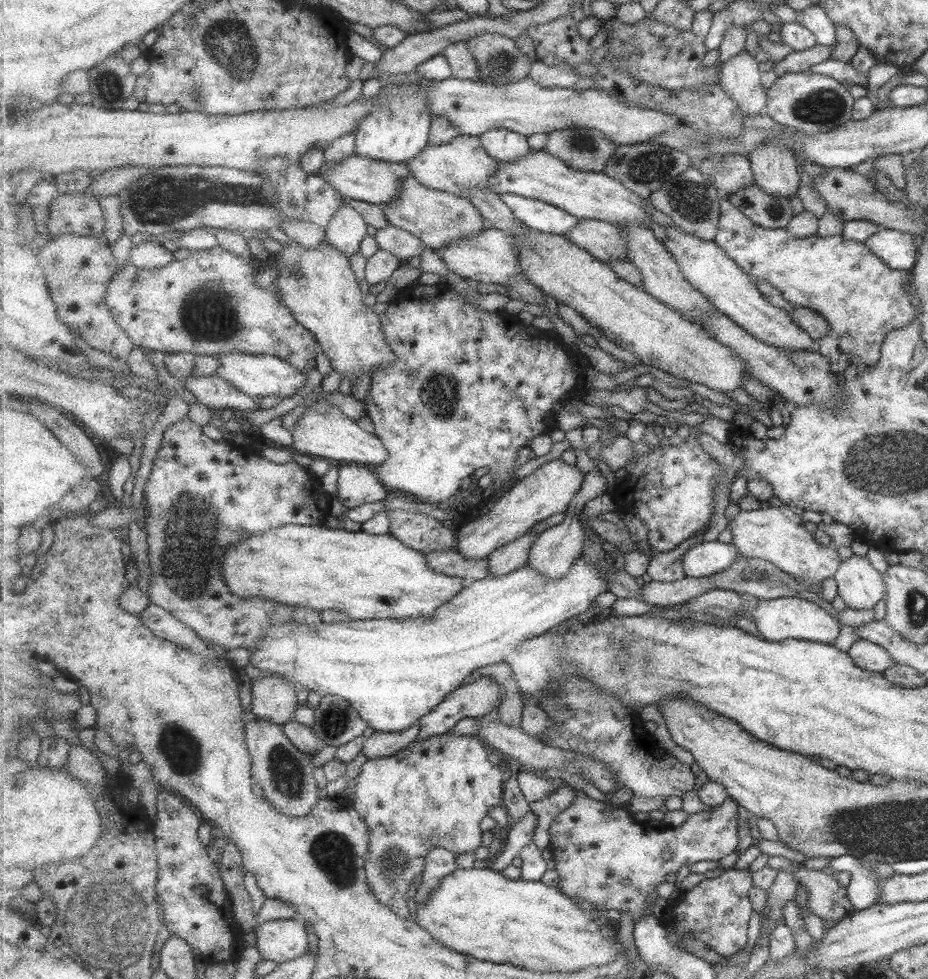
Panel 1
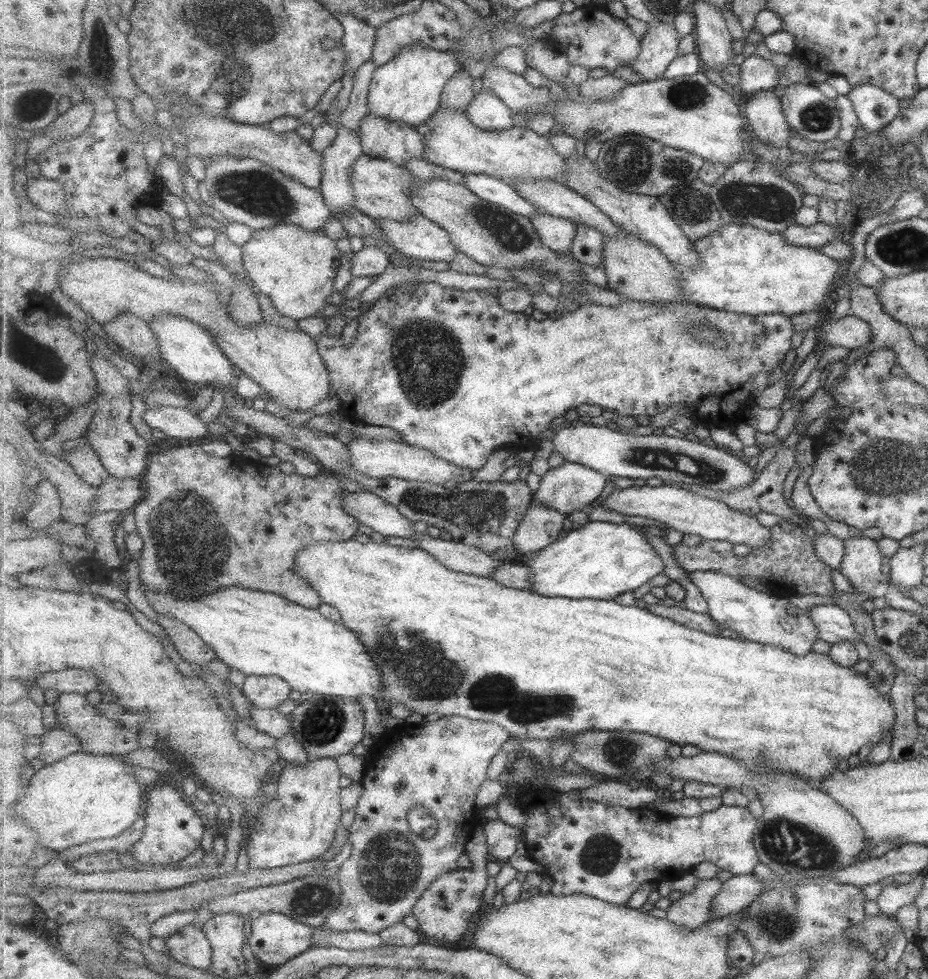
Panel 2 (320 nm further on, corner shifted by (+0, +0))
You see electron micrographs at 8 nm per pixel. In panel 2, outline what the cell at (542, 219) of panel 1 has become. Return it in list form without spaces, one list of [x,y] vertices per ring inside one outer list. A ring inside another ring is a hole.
[[[465,173],[464,184],[483,200],[504,206],[514,213],[531,218],[540,212],[528,200],[525,200],[513,184],[490,174]]]

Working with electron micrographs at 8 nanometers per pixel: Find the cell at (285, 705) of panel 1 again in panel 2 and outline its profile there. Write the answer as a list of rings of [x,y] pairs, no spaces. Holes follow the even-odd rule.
[[[249,676],[245,678],[242,691],[253,706],[262,709],[277,709],[283,700],[290,698],[293,690],[291,685],[281,677]]]

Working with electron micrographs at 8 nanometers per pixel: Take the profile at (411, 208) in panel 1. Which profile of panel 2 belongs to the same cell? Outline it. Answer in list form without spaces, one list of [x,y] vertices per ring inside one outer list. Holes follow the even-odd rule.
[[[364,152],[361,158],[357,158],[357,162],[353,164],[350,181],[353,185],[354,205],[371,218],[390,218],[401,222],[419,214],[418,207],[410,201],[409,193],[417,179],[398,163],[386,159],[371,158]]]

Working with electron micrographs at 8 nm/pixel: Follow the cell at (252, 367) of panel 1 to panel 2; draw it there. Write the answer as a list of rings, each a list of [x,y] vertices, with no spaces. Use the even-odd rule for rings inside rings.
[[[159,315],[150,322],[153,334],[159,341],[159,349],[166,365],[177,371],[178,382],[209,385],[214,388],[223,385],[226,387],[235,385],[239,381],[238,368],[231,368],[231,360],[224,354],[224,351],[215,342],[214,334],[202,324],[193,319],[179,315]],[[236,373],[236,377],[234,374]]]

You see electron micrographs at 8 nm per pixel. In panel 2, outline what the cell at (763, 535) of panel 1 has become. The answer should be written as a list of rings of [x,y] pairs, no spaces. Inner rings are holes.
[[[664,484],[655,488],[636,485],[625,490],[615,489],[611,495],[602,499],[602,505],[625,516],[644,516],[658,520],[683,534],[698,534],[704,540],[729,541],[755,548],[765,546],[771,538],[769,527],[759,524],[756,517],[743,514],[717,498],[707,498],[679,485]]]

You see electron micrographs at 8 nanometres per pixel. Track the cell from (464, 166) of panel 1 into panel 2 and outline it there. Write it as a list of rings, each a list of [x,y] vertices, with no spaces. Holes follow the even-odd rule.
[[[369,112],[363,117],[358,134],[362,138],[364,152],[371,158],[391,160],[404,167],[407,160],[425,160],[423,159],[425,148],[423,135],[406,122],[380,117]]]

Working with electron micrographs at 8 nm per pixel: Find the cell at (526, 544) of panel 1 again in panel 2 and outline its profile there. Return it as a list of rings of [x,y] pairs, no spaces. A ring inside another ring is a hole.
[[[532,503],[514,536],[516,549],[524,556],[547,548],[569,529],[567,516],[541,503]]]

